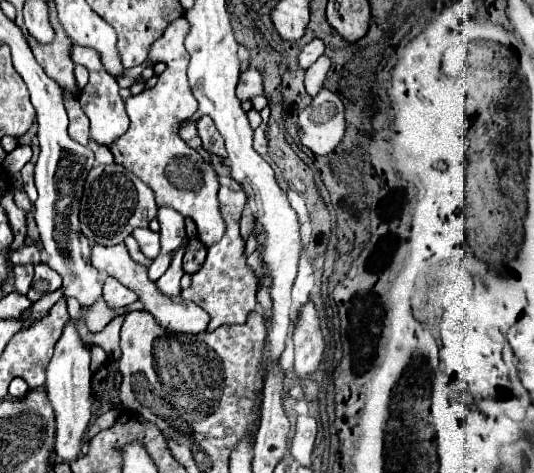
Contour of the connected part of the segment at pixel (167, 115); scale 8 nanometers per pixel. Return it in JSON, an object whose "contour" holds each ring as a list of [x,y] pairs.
{"contour":[[[177,18],[161,34],[161,38],[157,38],[151,44],[147,62],[163,62],[167,68],[163,70],[163,74],[151,90],[145,90],[139,96],[133,96],[125,102],[129,130],[123,136],[119,136],[109,148],[117,164],[123,164],[135,176],[139,176],[149,188],[153,188],[157,196],[157,206],[173,208],[181,212],[185,218],[191,218],[197,224],[201,242],[209,246],[225,234],[225,224],[221,220],[217,202],[217,172],[197,150],[189,148],[179,136],[181,124],[189,120],[197,110],[197,100],[193,100],[193,94],[189,92],[189,84],[185,80],[185,68],[189,64],[189,54],[185,52],[183,44],[185,32],[189,32],[187,20]]]}

